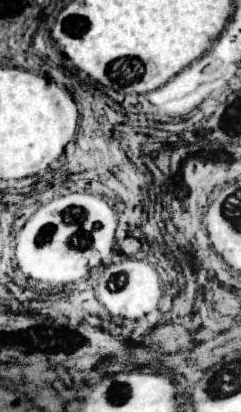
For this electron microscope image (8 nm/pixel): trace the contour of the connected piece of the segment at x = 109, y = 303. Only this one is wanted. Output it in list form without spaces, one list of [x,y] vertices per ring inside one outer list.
[[[125,259],[123,263],[109,265],[97,281],[97,299],[99,303],[115,317],[125,319],[139,319],[145,317],[149,311],[155,311],[159,299],[163,295],[159,273],[143,259]]]

